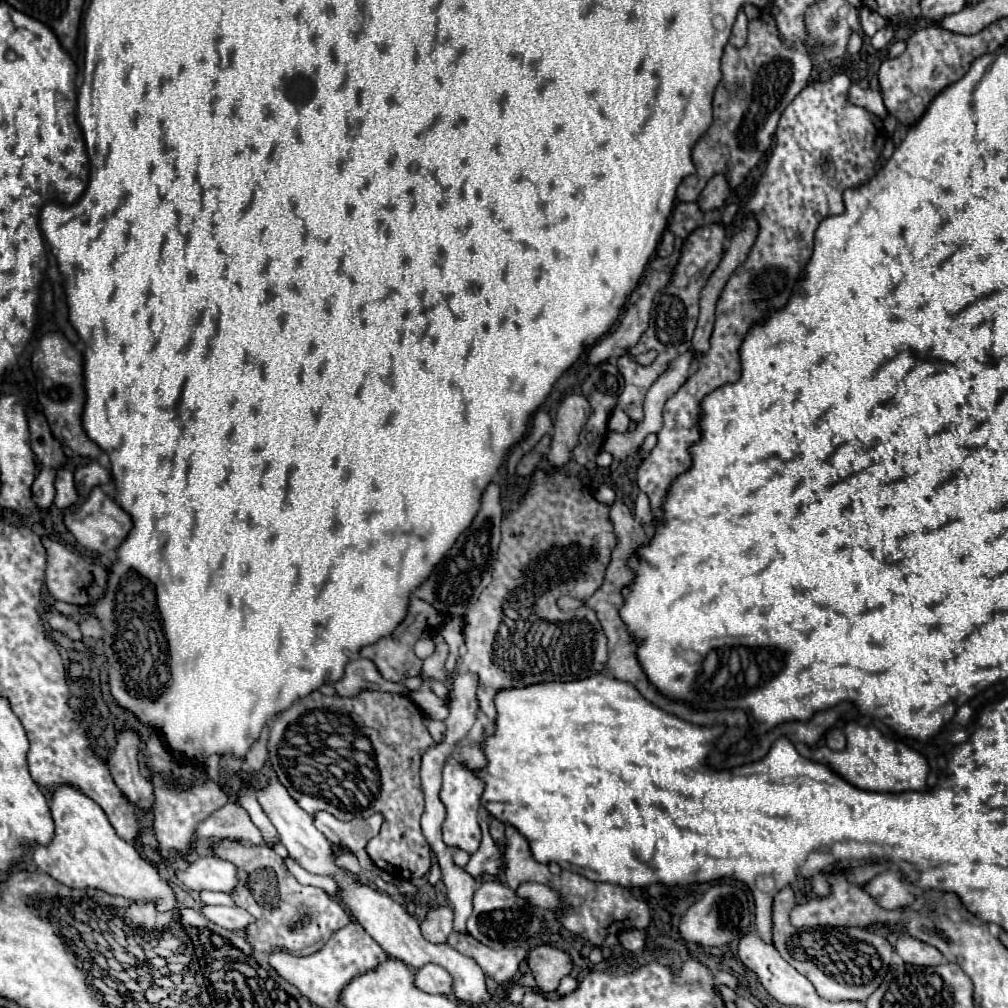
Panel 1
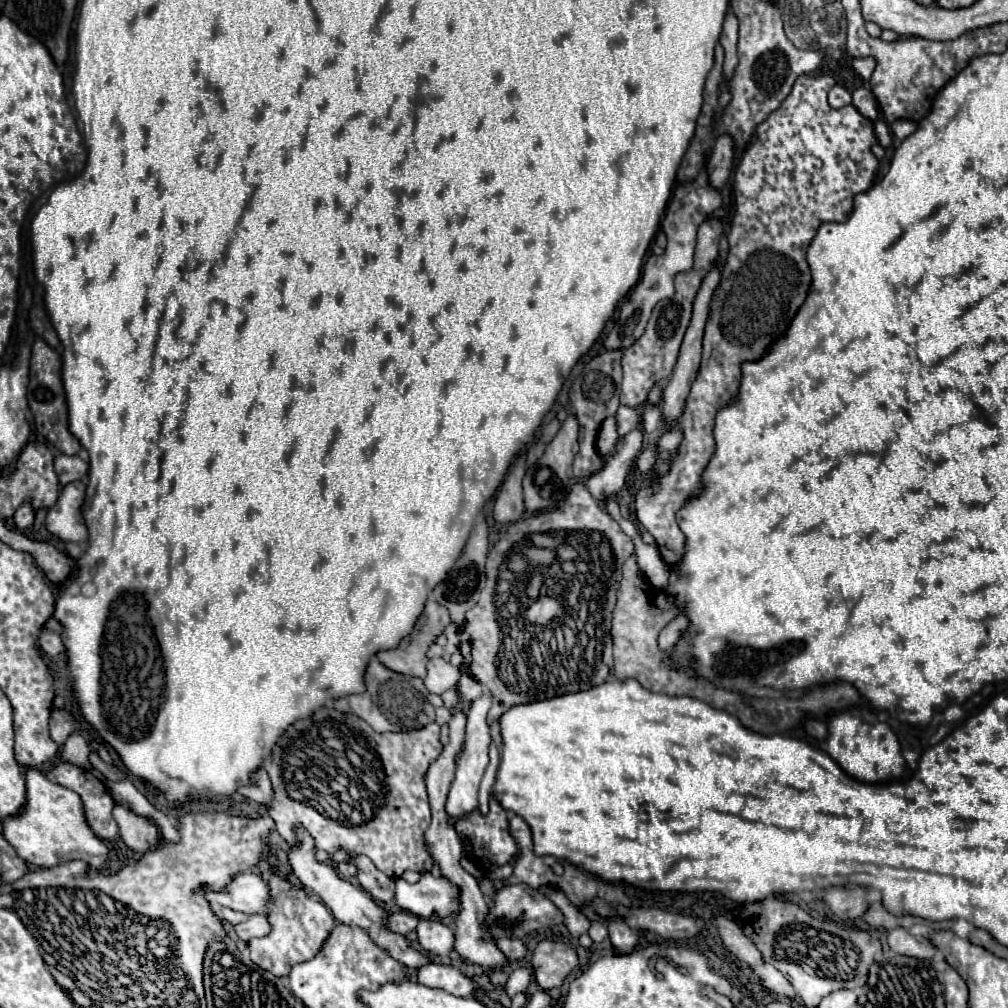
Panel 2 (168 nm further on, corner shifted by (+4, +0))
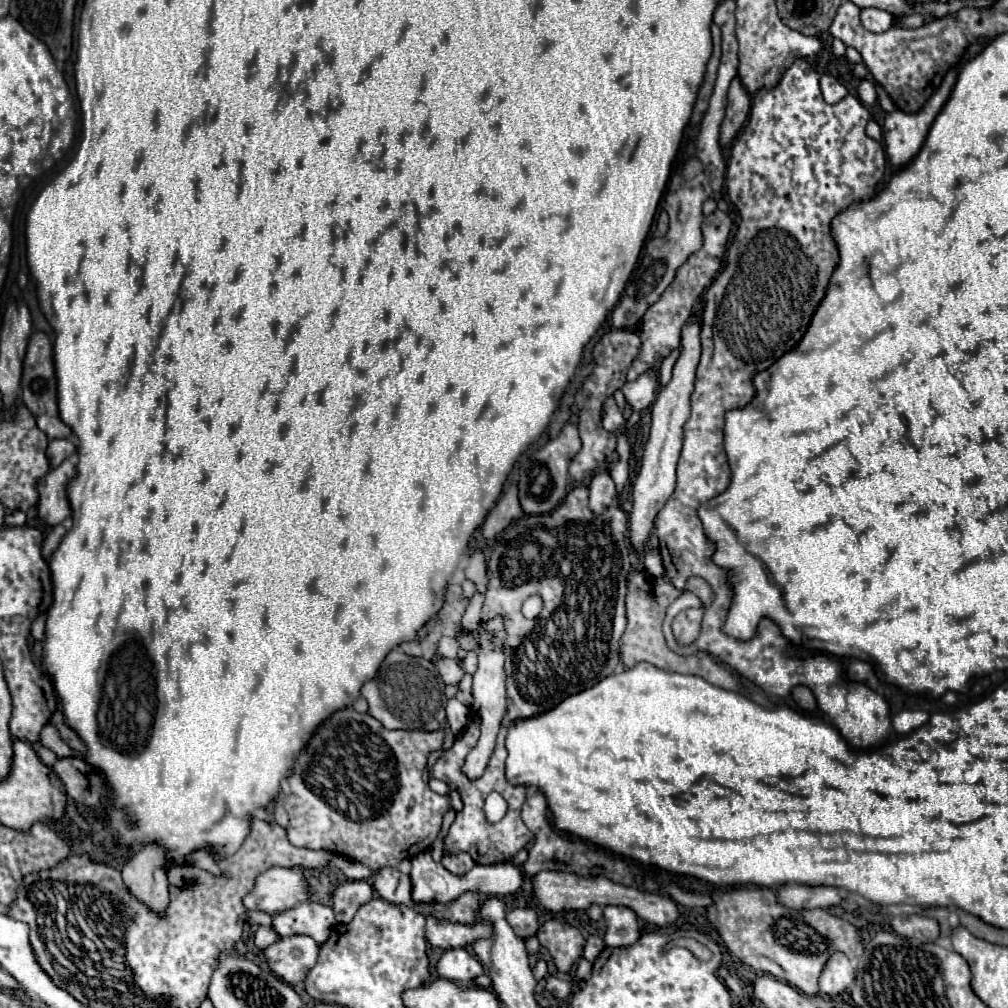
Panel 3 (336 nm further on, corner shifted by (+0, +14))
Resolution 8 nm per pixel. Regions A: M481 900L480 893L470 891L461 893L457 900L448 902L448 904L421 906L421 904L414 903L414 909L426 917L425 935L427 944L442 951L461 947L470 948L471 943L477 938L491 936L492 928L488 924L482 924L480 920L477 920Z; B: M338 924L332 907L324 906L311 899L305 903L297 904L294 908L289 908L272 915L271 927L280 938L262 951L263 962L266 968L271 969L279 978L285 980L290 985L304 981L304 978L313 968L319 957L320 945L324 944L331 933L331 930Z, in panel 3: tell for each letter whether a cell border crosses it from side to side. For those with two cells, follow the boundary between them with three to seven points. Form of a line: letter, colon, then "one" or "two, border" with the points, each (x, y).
A: two, border (426, 917), (434, 915), (437, 918), (457, 921), (459, 923), (472, 923), (477, 920)
B: two, border (280, 937), (283, 935), (305, 934), (309, 935), (319, 945)

